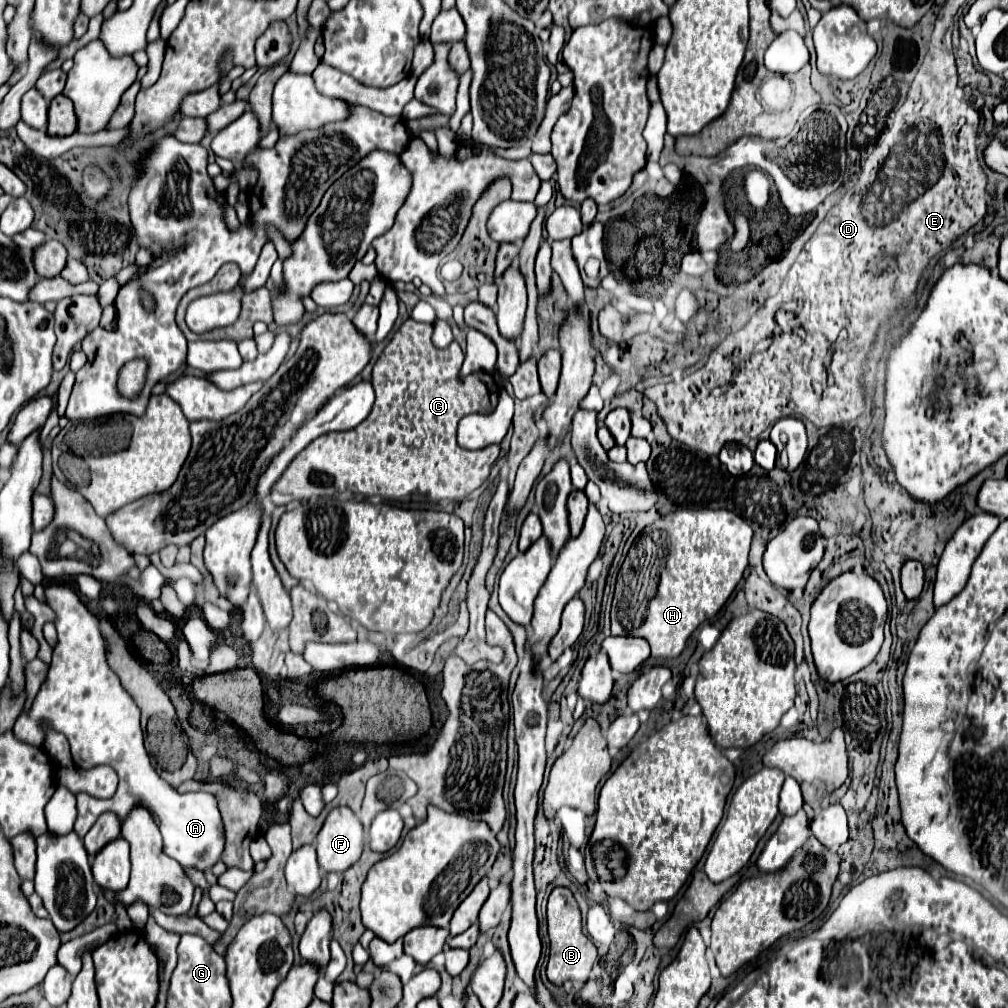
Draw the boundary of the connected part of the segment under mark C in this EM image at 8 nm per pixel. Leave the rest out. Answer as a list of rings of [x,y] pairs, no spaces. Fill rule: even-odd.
[[[407,319],[391,343],[381,353],[379,361],[371,373],[371,383],[375,391],[375,405],[371,415],[363,425],[353,431],[325,433],[313,439],[285,469],[271,489],[271,501],[275,505],[287,505],[291,501],[309,499],[313,495],[333,495],[333,491],[351,491],[361,495],[381,495],[385,499],[401,501],[407,495],[415,493],[415,501],[439,501],[449,499],[457,501],[467,497],[473,489],[489,477],[489,471],[499,455],[499,445],[485,447],[481,451],[469,451],[457,445],[457,423],[469,413],[493,413],[497,399],[495,389],[499,389],[493,377],[485,373],[473,373],[461,377],[463,351],[456,341],[447,349],[437,349],[431,343],[433,323],[417,323]]]

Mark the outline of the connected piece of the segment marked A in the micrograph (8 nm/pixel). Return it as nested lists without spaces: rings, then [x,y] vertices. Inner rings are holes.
[[[64,584],[49,585],[49,587],[45,587],[45,603],[55,611],[53,623],[57,627],[57,643],[53,647],[47,679],[35,697],[37,703],[43,703],[43,707],[35,707],[35,711],[31,711],[29,715],[51,721],[51,727],[69,739],[73,763],[111,765],[119,775],[119,789],[117,789],[115,797],[111,797],[111,799],[97,799],[86,793],[76,795],[78,816],[74,825],[75,833],[79,837],[85,837],[85,833],[93,827],[93,823],[99,819],[99,815],[107,813],[107,811],[115,813],[119,817],[119,821],[123,823],[131,809],[143,805],[153,815],[153,819],[163,835],[165,855],[169,855],[177,863],[181,863],[183,869],[189,869],[189,867],[195,867],[199,871],[211,869],[221,859],[221,853],[225,847],[225,829],[221,825],[217,799],[211,793],[179,793],[155,773],[155,769],[151,765],[151,757],[143,745],[143,731],[139,725],[141,713],[139,713],[135,701],[121,687],[119,677],[109,669],[109,665],[105,661],[105,641],[99,631],[99,621],[79,601],[75,591]]]

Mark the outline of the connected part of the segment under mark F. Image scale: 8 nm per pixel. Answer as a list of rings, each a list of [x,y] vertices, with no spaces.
[[[335,807],[315,839],[319,867],[325,873],[349,869],[363,853],[363,835],[363,825],[355,811]]]

